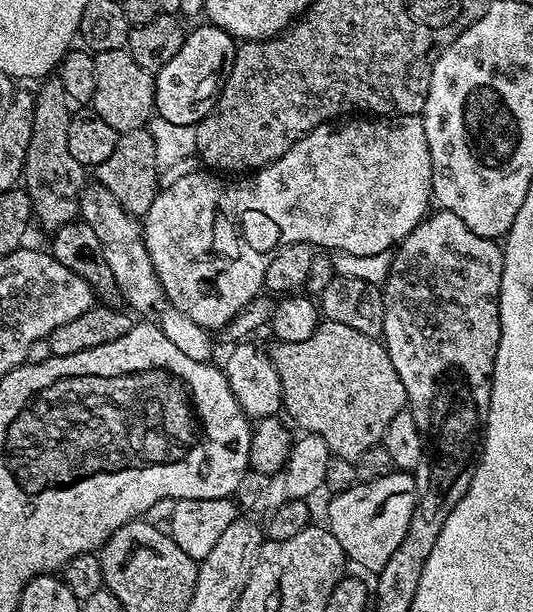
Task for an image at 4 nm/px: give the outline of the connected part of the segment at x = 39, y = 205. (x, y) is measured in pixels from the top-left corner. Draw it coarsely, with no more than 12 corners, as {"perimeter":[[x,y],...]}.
{"perimeter":[[60,78],[35,91],[23,190],[52,233],[78,218],[87,171],[67,149]]}

